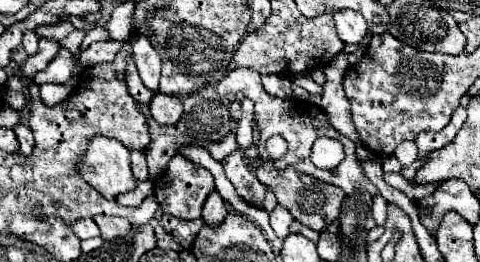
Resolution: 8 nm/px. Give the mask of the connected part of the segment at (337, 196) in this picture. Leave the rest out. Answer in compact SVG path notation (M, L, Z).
M250 145L244 151L244 165L248 167L250 161L254 163L254 167L256 167L254 175L258 177L258 181L276 195L276 201L284 209L288 209L296 221L300 221L302 225L306 225L314 231L322 231L338 219L340 209L342 209L342 199L346 195L342 189L338 189L330 183L322 183L320 179L314 179L310 175L298 175L298 171L294 171L294 167L286 167L286 171L278 171L274 167L274 163L256 163L254 159L258 159L258 149L256 149L256 145Z

